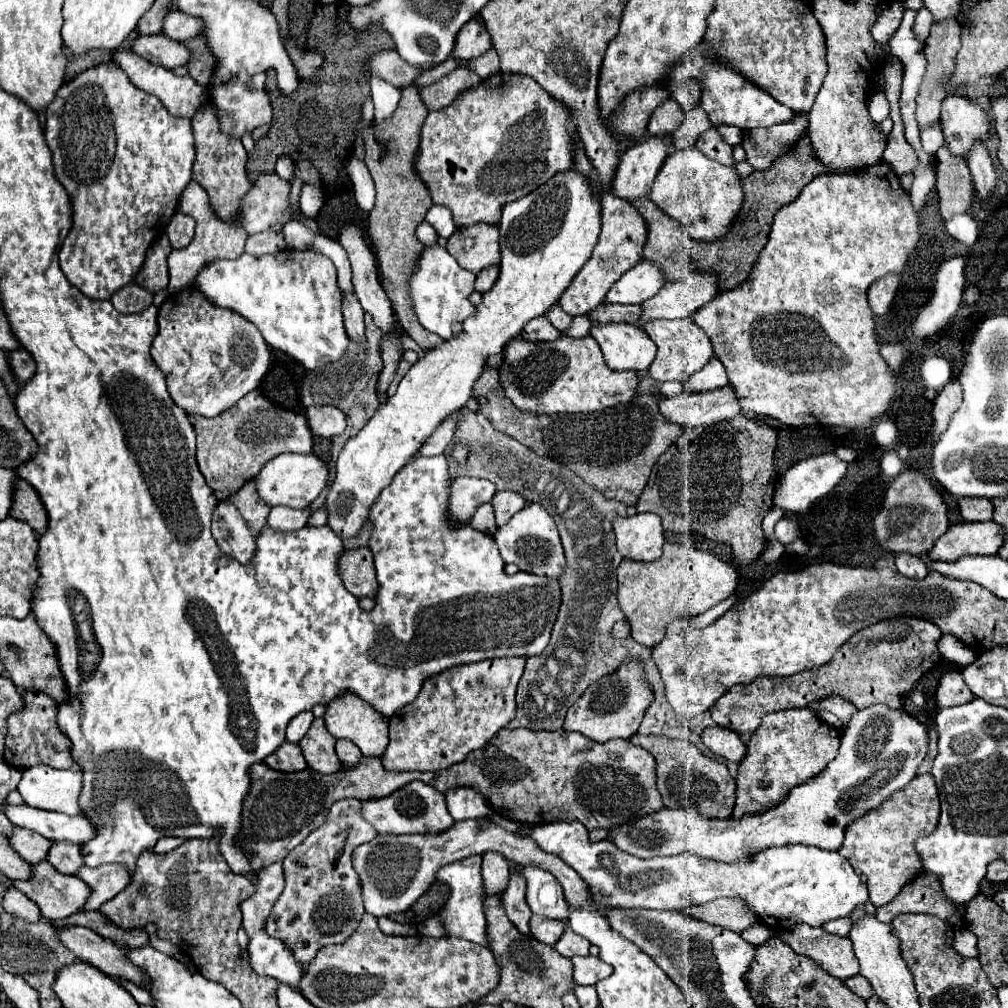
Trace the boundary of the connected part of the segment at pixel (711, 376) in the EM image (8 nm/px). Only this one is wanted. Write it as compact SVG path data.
M712 356L712 360L686 382L688 392L700 392L700 390L704 392L704 390L714 390L722 386L728 386L728 378L722 362L716 356Z

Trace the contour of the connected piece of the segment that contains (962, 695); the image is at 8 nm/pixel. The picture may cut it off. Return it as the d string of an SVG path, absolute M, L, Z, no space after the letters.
M950 670L940 678L938 690L936 690L936 702L938 706L958 706L970 702L974 696L968 690L968 686L962 680L962 674L958 670Z

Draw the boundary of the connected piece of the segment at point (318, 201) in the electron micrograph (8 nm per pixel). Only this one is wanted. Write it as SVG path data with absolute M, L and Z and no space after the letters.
M304 184L300 192L300 210L304 210L306 216L318 216L320 208L322 208L322 188Z

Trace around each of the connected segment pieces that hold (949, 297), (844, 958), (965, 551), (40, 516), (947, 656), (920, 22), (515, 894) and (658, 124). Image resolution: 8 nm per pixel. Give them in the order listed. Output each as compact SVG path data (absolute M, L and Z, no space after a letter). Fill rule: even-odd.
M962 256L944 260L940 264L934 282L934 294L930 302L919 310L912 327L916 337L938 334L958 312L966 285L965 265L966 261Z
M794 926L782 932L782 940L798 954L818 962L828 974L848 980L860 972L860 962L854 954L850 938L828 934L824 928Z
M960 522L942 534L930 548L930 562L956 562L962 556L996 554L1004 542L1004 530L996 522Z
M18 480L18 484L16 484L16 494L14 494L14 504L12 504L10 516L20 522L28 522L34 528L34 532L38 532L38 534L44 534L48 528L46 508L44 508L38 492L34 490L34 486L30 486L24 480Z
M942 634L942 640L938 640L938 648L940 648L940 654L944 656L944 660L954 662L960 668L974 662L974 658L976 658L976 652L970 646L958 642L958 638L954 638L950 634Z
M926 8L918 10L916 22L914 22L914 34L916 34L916 38L918 38L920 42L924 42L924 40L928 38L928 30L930 30L932 22L934 22L934 20L932 20L932 14L930 14Z
M518 868L510 870L510 884L508 890L502 894L502 906L508 914L508 918L512 920L512 924L522 932L522 934L530 934L528 930L528 920L532 916L528 904L526 904L526 878L522 876L522 872Z
M668 98L662 106L658 106L654 110L654 114L648 122L648 132L652 136L671 133L682 124L684 118L686 118L686 112L672 98Z

